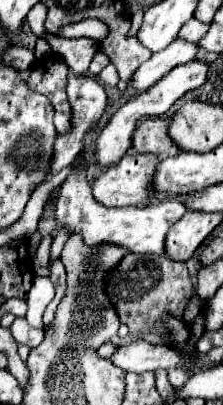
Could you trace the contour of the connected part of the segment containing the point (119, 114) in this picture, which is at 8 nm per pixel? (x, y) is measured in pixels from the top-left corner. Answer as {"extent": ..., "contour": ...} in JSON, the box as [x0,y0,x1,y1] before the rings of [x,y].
{"extent":[95,60,207,170],"contour":[[[191,60],[187,64],[181,64],[177,68],[173,68],[167,76],[163,76],[155,86],[151,86],[149,90],[145,90],[143,94],[131,98],[129,102],[125,102],[109,120],[109,124],[103,128],[103,132],[99,134],[97,142],[95,142],[95,166],[99,170],[107,170],[107,166],[115,166],[115,162],[119,162],[119,158],[123,158],[125,154],[129,154],[129,150],[133,148],[133,132],[141,120],[147,116],[163,116],[169,112],[171,104],[175,104],[183,94],[187,94],[189,90],[199,88],[205,82],[207,76],[207,64],[203,60]]]}

